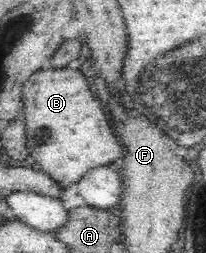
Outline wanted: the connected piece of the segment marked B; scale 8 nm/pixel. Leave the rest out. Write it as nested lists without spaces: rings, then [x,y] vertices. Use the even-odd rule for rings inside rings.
[[[65,40],[57,49],[50,59],[50,68],[35,70],[25,80],[22,88],[22,117],[26,126],[29,155],[40,170],[67,187],[95,166],[110,165],[122,158],[124,147],[111,131],[111,123],[101,103],[95,100],[93,90],[89,90],[85,80],[89,72],[85,66],[77,70],[67,67],[73,59],[81,56],[81,40]]]

